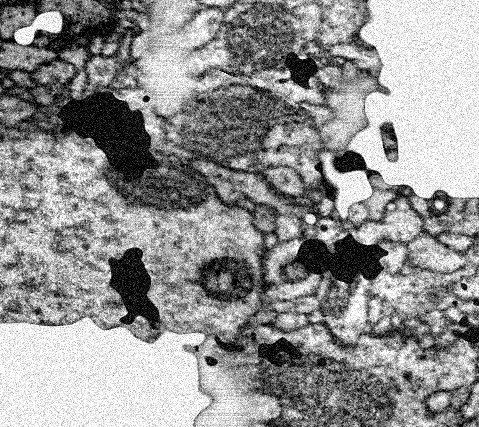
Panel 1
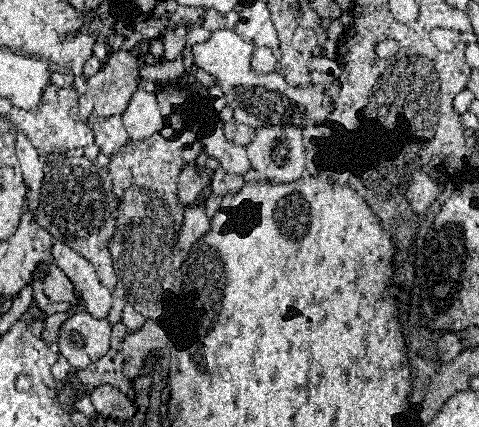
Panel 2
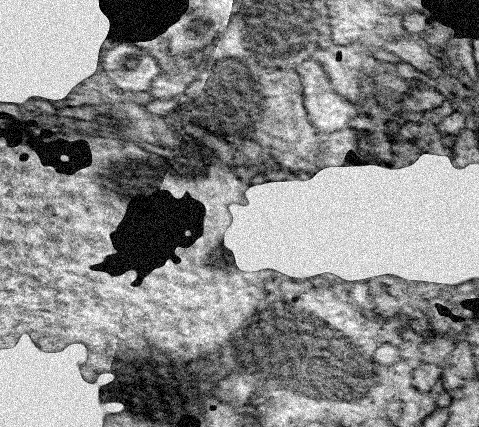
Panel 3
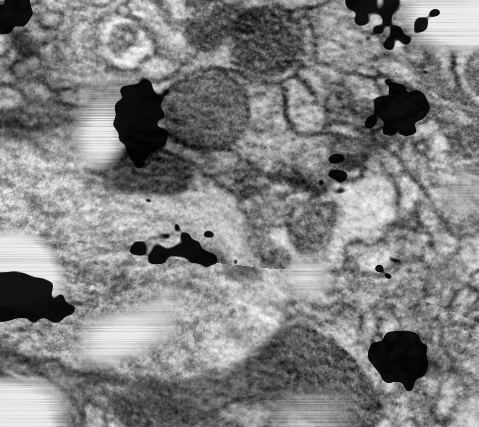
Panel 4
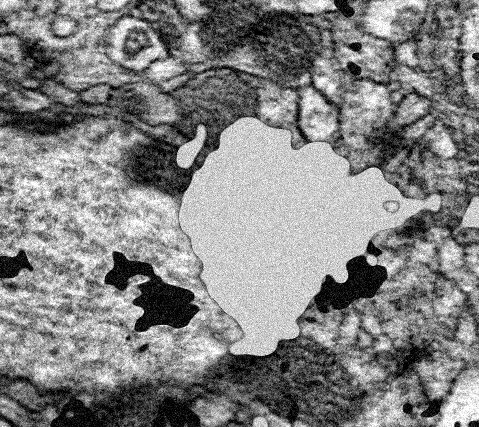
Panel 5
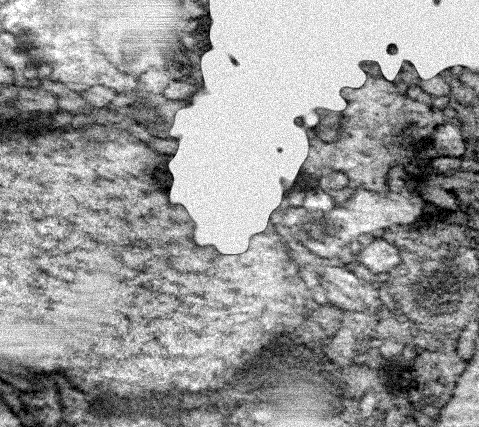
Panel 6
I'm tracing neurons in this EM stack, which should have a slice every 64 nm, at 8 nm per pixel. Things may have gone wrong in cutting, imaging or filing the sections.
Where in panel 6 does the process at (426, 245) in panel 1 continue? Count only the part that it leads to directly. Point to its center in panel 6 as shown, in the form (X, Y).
(380, 257)

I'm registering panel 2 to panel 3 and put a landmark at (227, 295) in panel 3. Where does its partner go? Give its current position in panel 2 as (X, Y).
(331, 212)

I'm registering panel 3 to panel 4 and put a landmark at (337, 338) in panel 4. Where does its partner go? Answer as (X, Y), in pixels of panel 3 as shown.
(318, 309)

